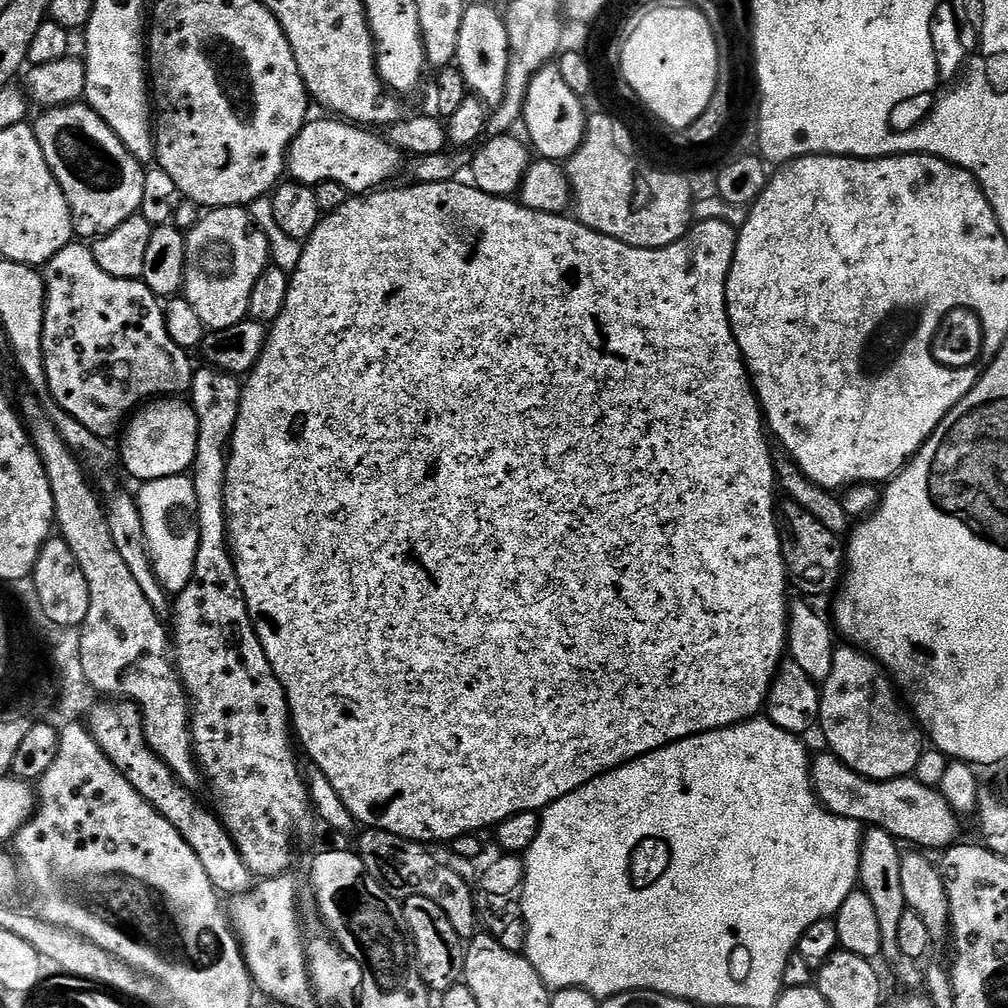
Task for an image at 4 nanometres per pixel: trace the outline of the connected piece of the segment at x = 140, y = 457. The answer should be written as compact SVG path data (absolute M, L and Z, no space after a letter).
M156 398L132 413L123 425L118 460L136 482L185 475L198 446L198 418L184 398Z

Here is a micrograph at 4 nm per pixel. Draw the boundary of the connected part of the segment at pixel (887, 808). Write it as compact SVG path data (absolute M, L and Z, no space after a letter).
M821 752L817 760L815 757L811 761L812 787L828 811L842 818L857 820L862 826L882 828L897 841L909 840L924 848L943 850L957 843L961 817L937 789L922 786L915 778L871 780L850 770L850 766L843 764L832 752Z

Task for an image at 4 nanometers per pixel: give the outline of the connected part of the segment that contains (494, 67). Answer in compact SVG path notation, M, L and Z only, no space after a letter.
M469 3L462 14L462 26L458 29L458 50L454 64L462 78L466 78L469 93L477 96L489 109L493 110L502 102L510 56L507 22L501 9L491 8L488 4Z

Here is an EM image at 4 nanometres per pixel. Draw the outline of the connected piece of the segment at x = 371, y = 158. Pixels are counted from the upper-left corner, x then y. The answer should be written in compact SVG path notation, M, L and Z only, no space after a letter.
M324 118L328 120L309 119L304 129L294 138L294 142L288 148L286 172L297 184L315 186L326 182L338 182L346 186L349 194L367 194L381 186L387 185L388 180L400 168L402 153L399 148L388 143L383 135L375 136L375 131L364 126L357 126L351 122L345 122L339 118Z

